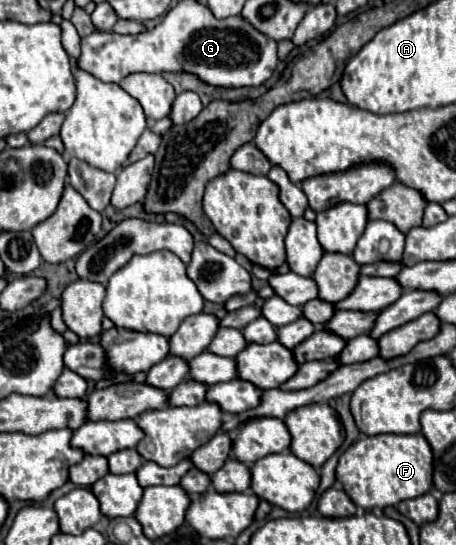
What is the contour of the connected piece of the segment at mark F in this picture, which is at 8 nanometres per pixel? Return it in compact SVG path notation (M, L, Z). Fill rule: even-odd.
M421 433L415 435L373 435L355 441L345 449L337 463L337 481L357 507L389 507L405 499L425 495L433 487L433 455L427 439Z

